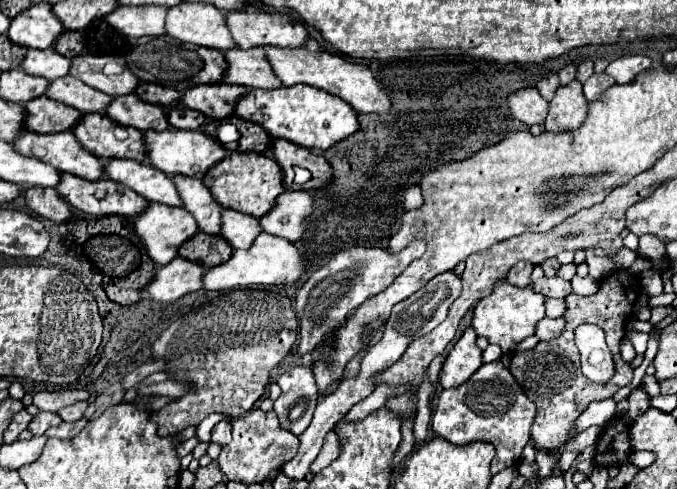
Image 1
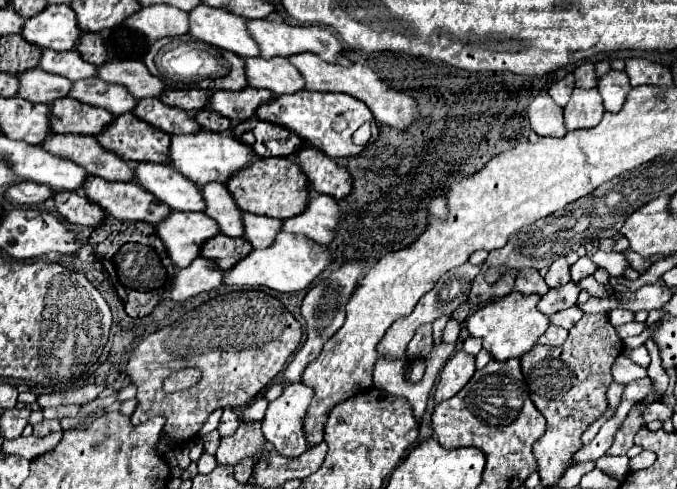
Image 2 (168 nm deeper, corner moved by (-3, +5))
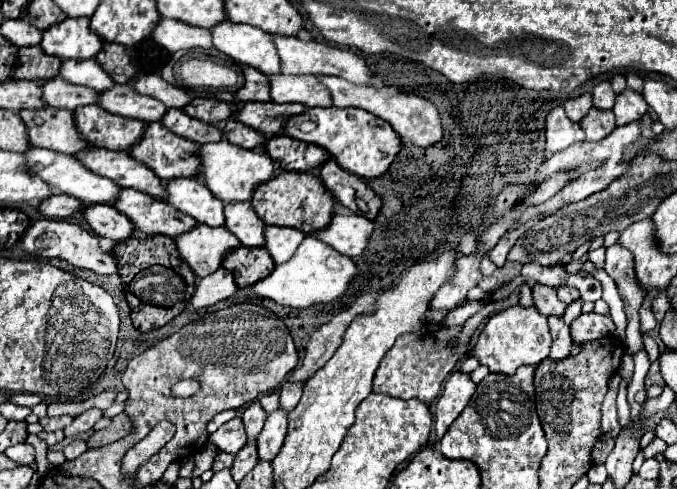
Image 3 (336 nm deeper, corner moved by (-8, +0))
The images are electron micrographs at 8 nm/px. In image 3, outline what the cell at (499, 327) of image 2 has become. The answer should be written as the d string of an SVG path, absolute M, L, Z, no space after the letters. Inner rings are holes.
M517 304L487 320L473 348L473 356L479 360L479 364L487 366L489 372L511 376L523 364L537 366L539 362L543 362L547 358L549 348L551 348L551 334L547 328L547 318L541 316L535 306L523 308L521 304Z

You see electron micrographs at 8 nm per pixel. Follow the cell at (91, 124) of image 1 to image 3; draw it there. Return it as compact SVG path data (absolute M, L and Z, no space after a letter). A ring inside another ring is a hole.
M161 122L147 124L143 140L139 140L139 144L135 144L129 154L135 160L141 160L143 164L147 164L161 180L195 178L199 174L199 168L201 168L201 164L199 164L199 144L169 132Z

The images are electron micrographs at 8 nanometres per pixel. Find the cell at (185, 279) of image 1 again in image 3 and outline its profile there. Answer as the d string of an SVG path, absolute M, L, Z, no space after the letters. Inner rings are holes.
M219 268L217 272L213 272L197 282L191 304L195 308L207 308L221 300L231 298L235 292L237 292L237 284L233 280L233 274L225 268Z

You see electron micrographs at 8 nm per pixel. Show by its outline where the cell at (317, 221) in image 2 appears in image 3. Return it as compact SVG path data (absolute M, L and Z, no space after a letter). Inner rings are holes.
M333 214L331 224L323 232L315 232L317 238L333 246L337 252L357 258L363 254L371 240L373 222L359 214Z

